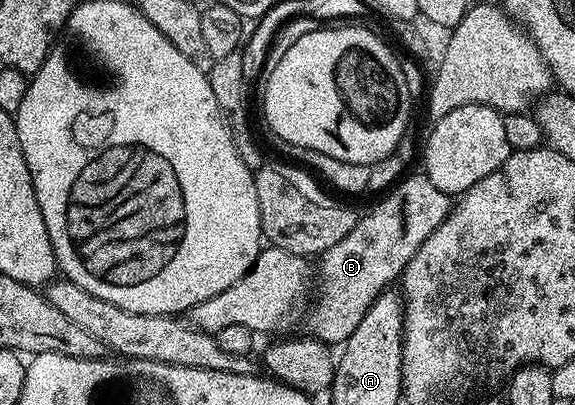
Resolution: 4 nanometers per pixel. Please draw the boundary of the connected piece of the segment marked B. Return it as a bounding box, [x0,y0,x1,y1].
[308,175,450,347]

